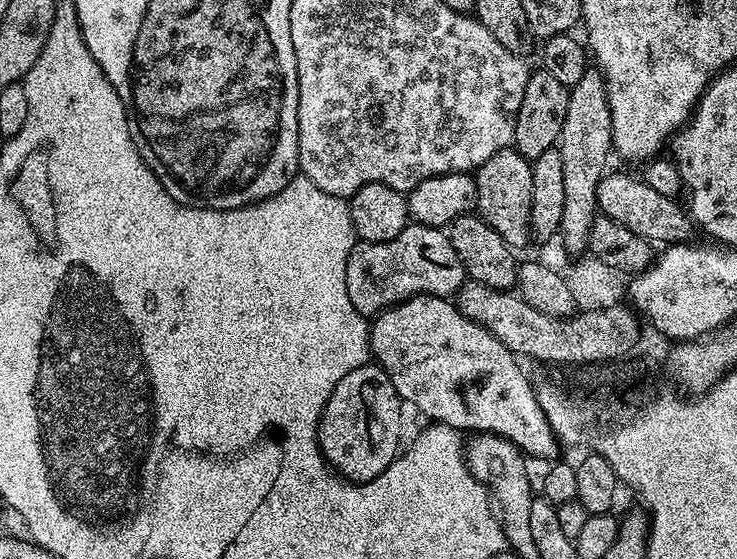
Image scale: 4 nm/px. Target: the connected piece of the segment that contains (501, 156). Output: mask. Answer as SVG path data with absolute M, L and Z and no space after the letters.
M509 146L498 150L482 165L475 169L476 206L475 211L513 248L520 250L530 240L532 230L532 166L530 161L515 147Z

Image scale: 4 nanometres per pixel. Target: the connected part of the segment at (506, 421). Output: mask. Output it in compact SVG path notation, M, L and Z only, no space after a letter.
M411 296L409 300L404 300L400 304L393 304L392 307L384 309L379 316L371 321L368 343L375 363L379 364L383 368L384 373L390 378L390 382L394 386L396 393L400 395L401 401L405 405L413 404L422 415L429 416L427 418L429 421L457 428L462 434L476 433L506 436L512 443L518 445L521 452L527 454L529 457L541 456L544 462L552 462L559 457L556 455L562 451L561 445L558 443L556 433L550 426L550 422L546 418L542 406L538 406L538 398L536 397L533 381L531 379L528 381L527 374L520 369L521 361L518 359L516 353L510 351L501 340L494 338L494 334L490 334L490 330L486 330L478 322L466 318L466 314L462 314L451 299L442 296Z

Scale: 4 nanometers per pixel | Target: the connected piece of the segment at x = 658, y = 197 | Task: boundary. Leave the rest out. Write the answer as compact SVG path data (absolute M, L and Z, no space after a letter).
M609 171L598 182L598 194L596 195L596 207L605 216L609 216L614 222L618 222L622 226L626 226L626 230L634 230L644 240L655 242L660 246L670 244L682 244L693 239L694 225L692 217L683 207L676 205L677 201L666 194L658 194L658 190L654 190L648 184L645 184L639 175L627 176L624 172Z

